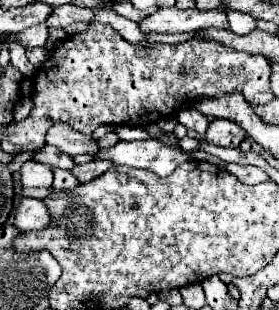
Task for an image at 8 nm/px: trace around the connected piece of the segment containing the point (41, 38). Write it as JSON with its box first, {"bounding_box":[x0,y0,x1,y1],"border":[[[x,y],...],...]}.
{"bounding_box":[17,24,49,48],"border":[[[37,24],[37,26],[25,28],[23,32],[17,34],[19,42],[21,42],[25,48],[35,48],[35,46],[45,48],[45,46],[47,46],[47,36],[49,36],[49,30],[47,30],[45,24]]]}

